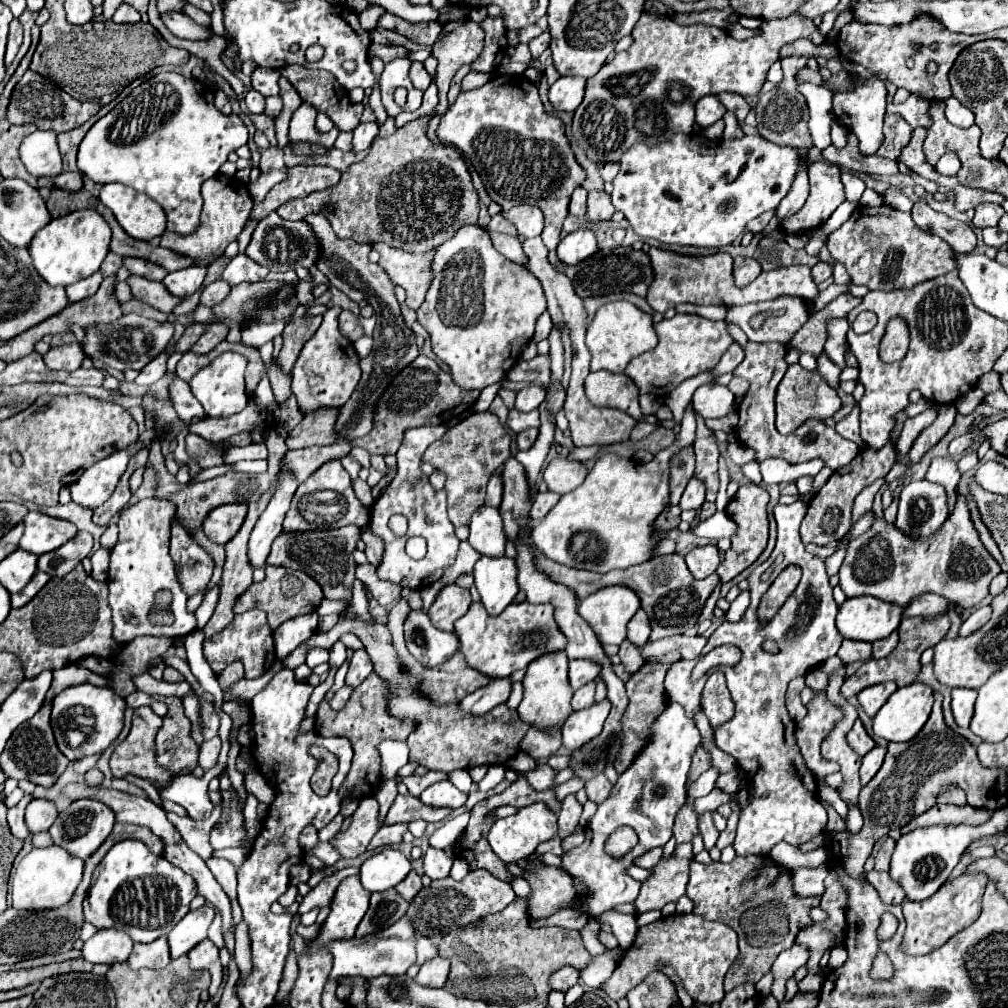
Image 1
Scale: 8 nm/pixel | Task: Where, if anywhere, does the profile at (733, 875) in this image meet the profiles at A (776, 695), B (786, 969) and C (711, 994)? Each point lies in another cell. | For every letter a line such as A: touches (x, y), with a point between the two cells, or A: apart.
A: touches (751, 854)
B: touches (778, 954)
C: touches (737, 938)

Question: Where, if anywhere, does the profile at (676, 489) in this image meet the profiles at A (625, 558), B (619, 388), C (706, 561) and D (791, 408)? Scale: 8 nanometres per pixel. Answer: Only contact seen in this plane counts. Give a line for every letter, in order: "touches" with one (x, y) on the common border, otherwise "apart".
A: touches (668, 470)
B: apart
C: apart
D: apart

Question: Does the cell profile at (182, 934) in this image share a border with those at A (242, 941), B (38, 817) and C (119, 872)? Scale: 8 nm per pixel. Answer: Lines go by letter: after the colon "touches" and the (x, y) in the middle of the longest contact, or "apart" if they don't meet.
A: apart
B: apart
C: touches (177, 922)

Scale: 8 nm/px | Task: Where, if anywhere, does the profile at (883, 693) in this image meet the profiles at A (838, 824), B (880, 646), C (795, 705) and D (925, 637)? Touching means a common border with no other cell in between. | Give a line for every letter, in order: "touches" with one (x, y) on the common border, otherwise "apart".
A: apart
B: apart
C: apart
D: touches (877, 683)

